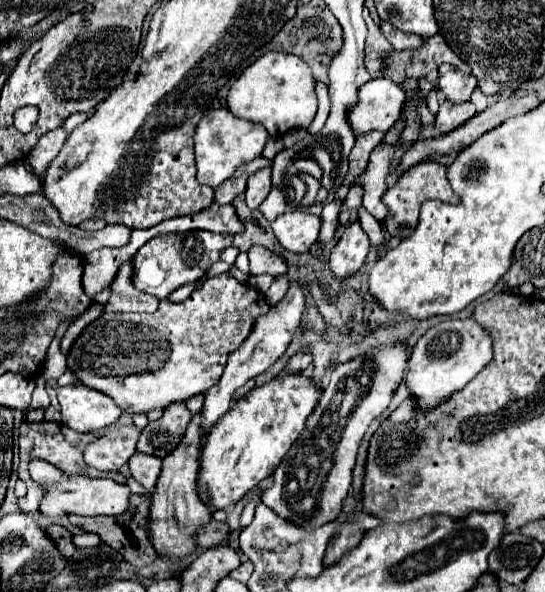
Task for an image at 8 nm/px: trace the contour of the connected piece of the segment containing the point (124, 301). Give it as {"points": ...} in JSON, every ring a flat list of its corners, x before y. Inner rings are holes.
{"points":[[124,262,112,282,112,296,104,312,154,312,160,300,138,292,132,284,132,262]]}

